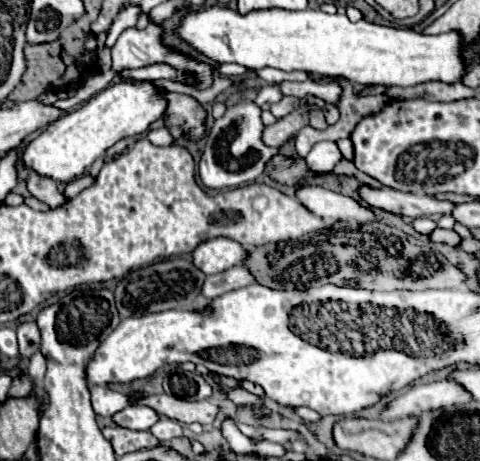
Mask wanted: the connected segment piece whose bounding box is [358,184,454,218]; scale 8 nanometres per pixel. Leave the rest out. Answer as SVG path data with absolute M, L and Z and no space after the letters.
M370 184L358 186L358 196L374 210L384 210L402 218L422 218L422 216L436 216L436 214L450 214L454 204L448 200L438 200L430 196L418 194L404 194L394 188L374 188Z

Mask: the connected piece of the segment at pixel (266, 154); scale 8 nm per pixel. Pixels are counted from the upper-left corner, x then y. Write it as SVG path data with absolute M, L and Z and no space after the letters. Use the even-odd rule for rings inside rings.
M242 100L242 102L228 106L226 114L212 124L210 136L206 138L204 152L202 152L202 158L200 158L200 164L198 164L200 180L206 188L222 190L222 188L234 188L234 186L250 184L266 170L266 160L270 160L270 156L274 156L276 148L266 146L264 140L262 140L264 124L262 124L260 114L262 114L262 110L254 102ZM250 152L254 152L252 162L234 162L236 158L244 158ZM234 166L240 166L240 168L232 170Z

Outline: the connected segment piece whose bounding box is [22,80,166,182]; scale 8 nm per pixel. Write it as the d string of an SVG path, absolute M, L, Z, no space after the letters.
M122 80L106 90L92 96L84 106L76 108L70 114L64 114L54 124L50 124L42 134L38 134L24 148L24 164L48 178L58 182L70 182L84 174L84 170L100 156L106 154L118 140L144 134L152 122L160 120L166 114L166 92L150 80Z

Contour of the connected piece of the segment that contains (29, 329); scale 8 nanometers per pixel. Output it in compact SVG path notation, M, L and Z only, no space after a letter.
M22 322L16 328L18 334L18 346L20 346L20 356L30 358L38 346L40 346L40 330L36 326L36 322Z

